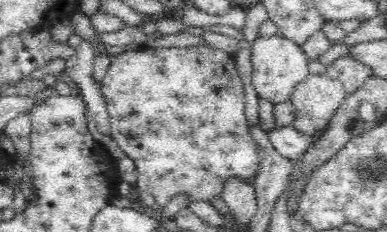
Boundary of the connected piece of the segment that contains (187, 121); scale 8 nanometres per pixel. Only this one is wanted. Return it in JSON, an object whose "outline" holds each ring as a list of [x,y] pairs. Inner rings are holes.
{"outline":[[[206,44],[132,48],[109,58],[110,65],[101,81],[101,93],[111,118],[111,138],[138,170],[137,189],[144,205],[160,214],[161,208],[178,194],[186,194],[194,202],[211,203],[223,194],[224,186],[231,179],[255,183],[262,158],[251,138],[251,126],[244,110],[246,92],[234,56]]]}

